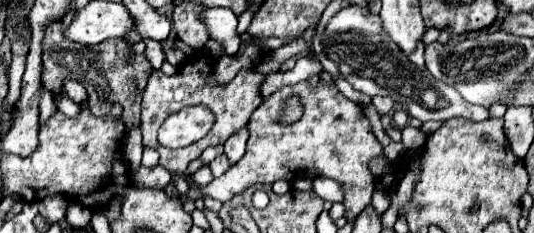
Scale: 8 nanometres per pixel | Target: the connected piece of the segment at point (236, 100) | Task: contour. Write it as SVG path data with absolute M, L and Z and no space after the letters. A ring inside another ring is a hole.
M196 54L196 56L186 58L186 62L178 68L178 72L174 76L166 76L160 70L154 70L154 74L150 76L148 86L144 90L144 96L142 96L142 126L140 128L142 128L142 134L144 134L144 144L158 144L157 133L160 124L170 114L178 112L180 108L198 106L198 104L210 108L216 120L214 120L214 126L210 128L210 132L202 140L194 142L192 146L178 148L178 150L170 150L170 148L164 148L164 146L154 146L160 154L160 164L166 170L186 174L188 162L196 160L202 154L204 148L224 144L232 132L246 126L246 120L250 120L250 114L254 112L254 108L258 108L258 104L262 104L262 98L258 94L258 86L260 86L262 80L264 80L262 74L242 70L242 72L236 74L236 78L230 84L218 86L212 78L212 62L204 54Z

